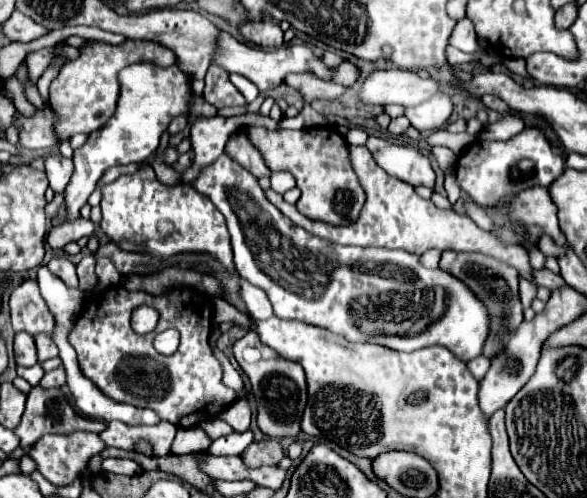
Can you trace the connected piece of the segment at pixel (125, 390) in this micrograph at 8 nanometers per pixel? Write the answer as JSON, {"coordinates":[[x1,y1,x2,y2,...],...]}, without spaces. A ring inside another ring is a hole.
{"coordinates":[[113,287,87,299,83,311,71,327,69,343,77,351,77,361,83,375,91,379,107,397,135,407,151,407,163,421,177,427,195,427,205,419,213,419,212,413,207,410,209,403,215,401,217,417,237,399,237,393,221,381,221,361,209,347,211,313,213,309,209,299,189,289,153,297,143,291],[139,305,151,305,161,315,157,329,149,335,135,335,129,325,131,311],[165,329,177,329,181,333,181,345,169,357,159,355,153,347,155,335]]}

